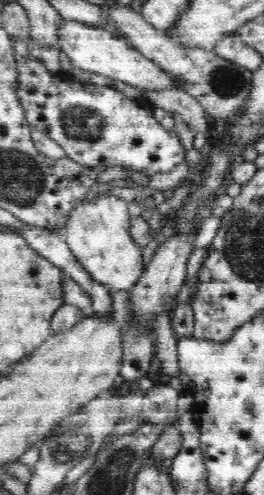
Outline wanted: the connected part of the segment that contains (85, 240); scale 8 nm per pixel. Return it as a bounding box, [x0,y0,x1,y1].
[63,188,143,292]

